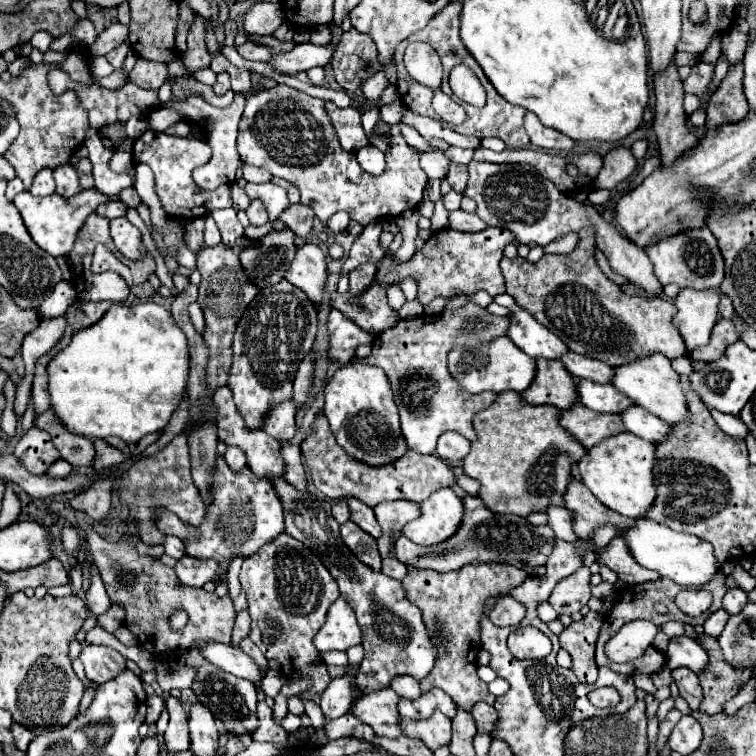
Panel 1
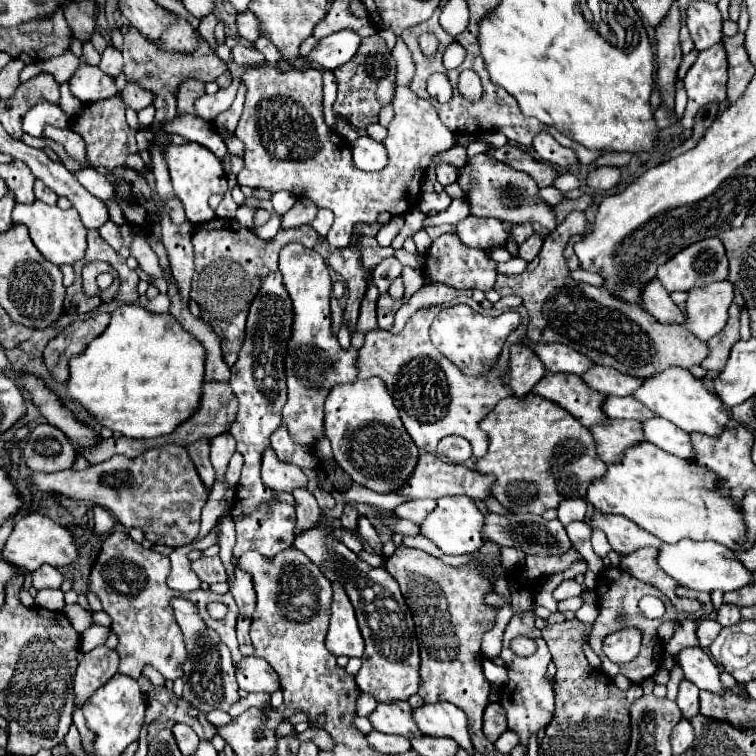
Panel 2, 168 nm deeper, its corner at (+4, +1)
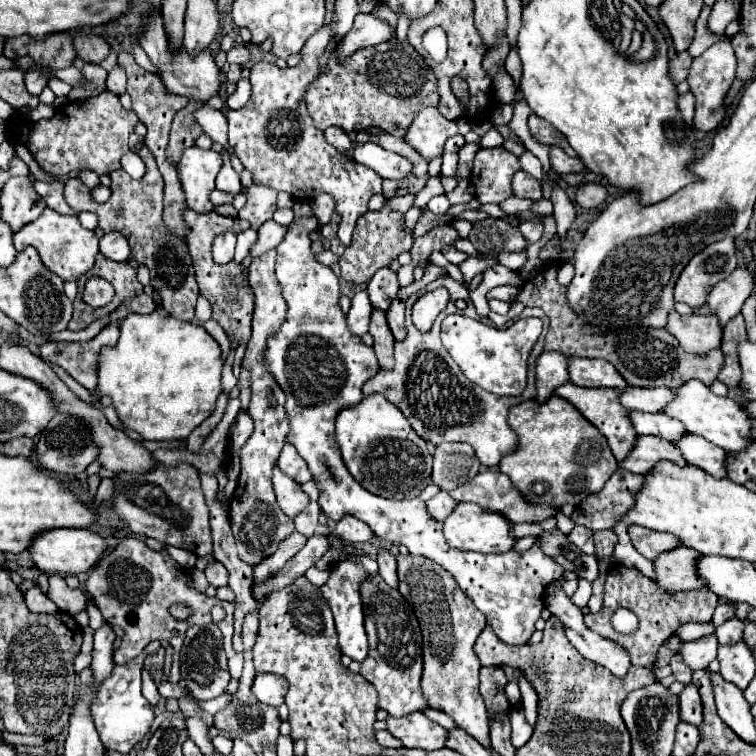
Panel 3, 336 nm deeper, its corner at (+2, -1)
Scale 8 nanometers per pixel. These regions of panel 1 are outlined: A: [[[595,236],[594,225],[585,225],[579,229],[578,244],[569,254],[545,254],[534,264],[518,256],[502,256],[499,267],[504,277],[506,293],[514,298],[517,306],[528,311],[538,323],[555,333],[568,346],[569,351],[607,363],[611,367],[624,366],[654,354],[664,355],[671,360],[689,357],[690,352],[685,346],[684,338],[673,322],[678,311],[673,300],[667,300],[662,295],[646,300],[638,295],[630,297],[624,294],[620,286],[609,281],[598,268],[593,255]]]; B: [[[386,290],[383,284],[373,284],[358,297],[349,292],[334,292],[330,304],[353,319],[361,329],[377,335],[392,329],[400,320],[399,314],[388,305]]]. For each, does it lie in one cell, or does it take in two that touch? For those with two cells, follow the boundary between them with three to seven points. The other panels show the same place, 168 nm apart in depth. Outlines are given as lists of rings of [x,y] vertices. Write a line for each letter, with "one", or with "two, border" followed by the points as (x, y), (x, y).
A: one
B: one

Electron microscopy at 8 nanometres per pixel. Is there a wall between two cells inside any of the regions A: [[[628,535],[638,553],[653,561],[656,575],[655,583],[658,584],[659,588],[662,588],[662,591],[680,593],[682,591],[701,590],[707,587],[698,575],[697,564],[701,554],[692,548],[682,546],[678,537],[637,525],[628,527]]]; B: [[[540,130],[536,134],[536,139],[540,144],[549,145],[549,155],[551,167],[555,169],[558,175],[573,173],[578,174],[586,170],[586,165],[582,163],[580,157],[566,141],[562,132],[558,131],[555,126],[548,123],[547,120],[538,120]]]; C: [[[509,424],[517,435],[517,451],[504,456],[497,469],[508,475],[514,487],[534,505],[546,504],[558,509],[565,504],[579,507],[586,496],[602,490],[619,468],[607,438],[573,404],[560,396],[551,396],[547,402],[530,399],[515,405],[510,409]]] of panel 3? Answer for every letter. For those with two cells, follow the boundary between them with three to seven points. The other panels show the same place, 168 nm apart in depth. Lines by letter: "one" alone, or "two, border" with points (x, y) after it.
A: two, border (680, 545), (664, 551), (652, 560)
B: two, border (549, 147), (557, 145), (569, 155), (576, 157)
C: one

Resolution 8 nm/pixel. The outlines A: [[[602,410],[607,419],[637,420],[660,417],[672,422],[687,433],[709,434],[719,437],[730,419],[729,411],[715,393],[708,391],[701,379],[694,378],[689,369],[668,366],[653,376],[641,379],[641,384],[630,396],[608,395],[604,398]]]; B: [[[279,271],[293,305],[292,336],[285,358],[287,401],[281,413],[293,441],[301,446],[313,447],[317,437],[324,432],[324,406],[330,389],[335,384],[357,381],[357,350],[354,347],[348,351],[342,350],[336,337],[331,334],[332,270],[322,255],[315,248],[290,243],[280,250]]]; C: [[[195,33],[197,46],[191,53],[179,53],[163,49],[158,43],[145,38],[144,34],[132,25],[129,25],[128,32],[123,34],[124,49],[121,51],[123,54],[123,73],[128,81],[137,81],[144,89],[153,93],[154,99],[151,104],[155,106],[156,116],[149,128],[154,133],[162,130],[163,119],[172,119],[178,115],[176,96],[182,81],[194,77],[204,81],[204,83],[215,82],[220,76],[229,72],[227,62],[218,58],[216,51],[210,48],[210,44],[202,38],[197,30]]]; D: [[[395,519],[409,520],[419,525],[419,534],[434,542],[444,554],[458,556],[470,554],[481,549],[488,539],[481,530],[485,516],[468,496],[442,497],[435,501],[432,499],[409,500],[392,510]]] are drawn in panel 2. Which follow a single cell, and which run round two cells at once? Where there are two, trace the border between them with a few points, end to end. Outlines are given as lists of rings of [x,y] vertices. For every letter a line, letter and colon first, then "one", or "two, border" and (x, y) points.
A: two, border (630, 395), (638, 399), (655, 416)
B: one
C: one
D: two, border (436, 501), (434, 508), (419, 525)

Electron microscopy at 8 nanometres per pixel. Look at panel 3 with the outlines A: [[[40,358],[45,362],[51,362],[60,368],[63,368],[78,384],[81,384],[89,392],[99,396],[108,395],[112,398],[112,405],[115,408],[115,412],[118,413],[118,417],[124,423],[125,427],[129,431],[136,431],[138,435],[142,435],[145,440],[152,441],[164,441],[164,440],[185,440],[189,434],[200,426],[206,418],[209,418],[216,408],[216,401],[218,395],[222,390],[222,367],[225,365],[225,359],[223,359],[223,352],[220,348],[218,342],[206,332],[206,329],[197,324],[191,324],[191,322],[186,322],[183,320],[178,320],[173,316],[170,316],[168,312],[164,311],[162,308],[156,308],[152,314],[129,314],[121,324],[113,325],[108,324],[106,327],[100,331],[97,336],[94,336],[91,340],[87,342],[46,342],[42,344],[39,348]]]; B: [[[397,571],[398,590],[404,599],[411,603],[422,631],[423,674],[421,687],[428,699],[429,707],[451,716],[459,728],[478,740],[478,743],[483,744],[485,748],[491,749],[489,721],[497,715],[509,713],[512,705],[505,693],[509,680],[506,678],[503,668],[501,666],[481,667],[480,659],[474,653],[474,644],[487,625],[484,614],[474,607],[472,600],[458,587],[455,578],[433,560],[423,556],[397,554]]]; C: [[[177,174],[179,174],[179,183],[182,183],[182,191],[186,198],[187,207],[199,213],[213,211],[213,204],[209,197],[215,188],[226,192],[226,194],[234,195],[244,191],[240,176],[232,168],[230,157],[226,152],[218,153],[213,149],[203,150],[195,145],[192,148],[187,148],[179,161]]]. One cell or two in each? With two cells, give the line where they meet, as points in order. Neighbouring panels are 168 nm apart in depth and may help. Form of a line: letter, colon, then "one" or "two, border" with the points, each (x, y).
A: two, border (119, 325), (119, 335), (116, 343), (113, 346), (105, 346), (98, 356), (96, 392)
B: two, border (481, 667), (478, 671), (478, 690), (487, 709), (486, 717), (489, 720)
C: two, border (221, 153), (222, 166), (215, 178), (215, 187)

